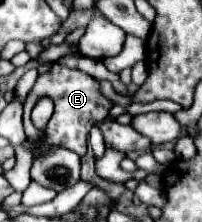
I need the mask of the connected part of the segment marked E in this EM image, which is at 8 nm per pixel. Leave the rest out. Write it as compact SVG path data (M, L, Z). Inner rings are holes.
M52 64L52 68L44 74L38 76L36 84L32 86L30 94L24 100L24 130L26 130L26 138L28 140L42 140L48 146L54 148L68 148L72 152L76 152L80 157L87 152L88 132L94 124L102 122L108 116L112 102L108 98L104 98L98 90L98 80L94 80L92 76L80 72L80 70L70 70L62 64ZM40 96L50 96L54 100L54 114L50 118L50 122L46 124L46 128L38 130L32 120L30 120L30 112L36 104L36 100Z

